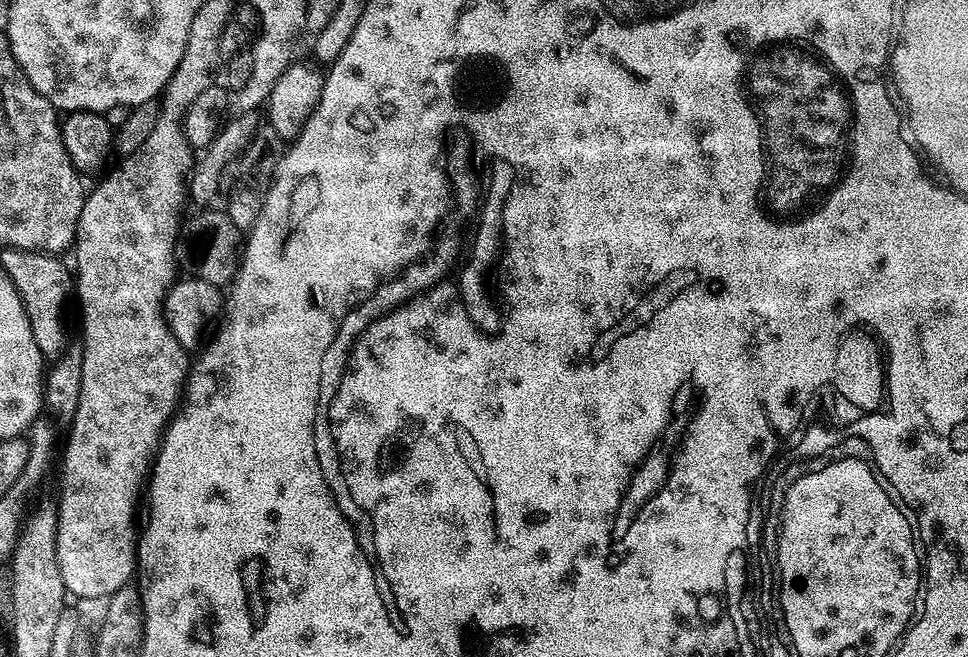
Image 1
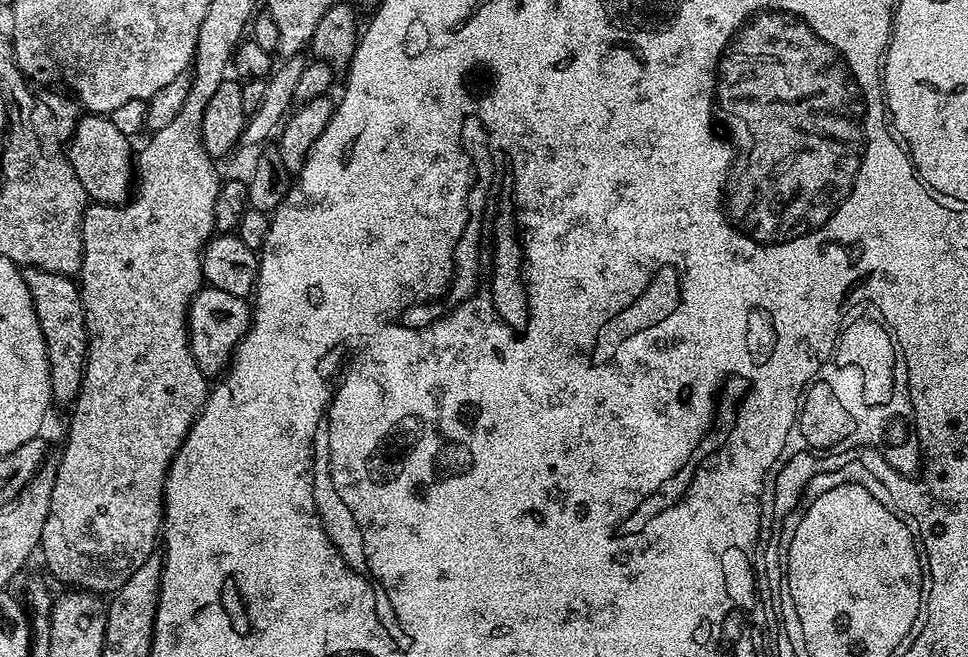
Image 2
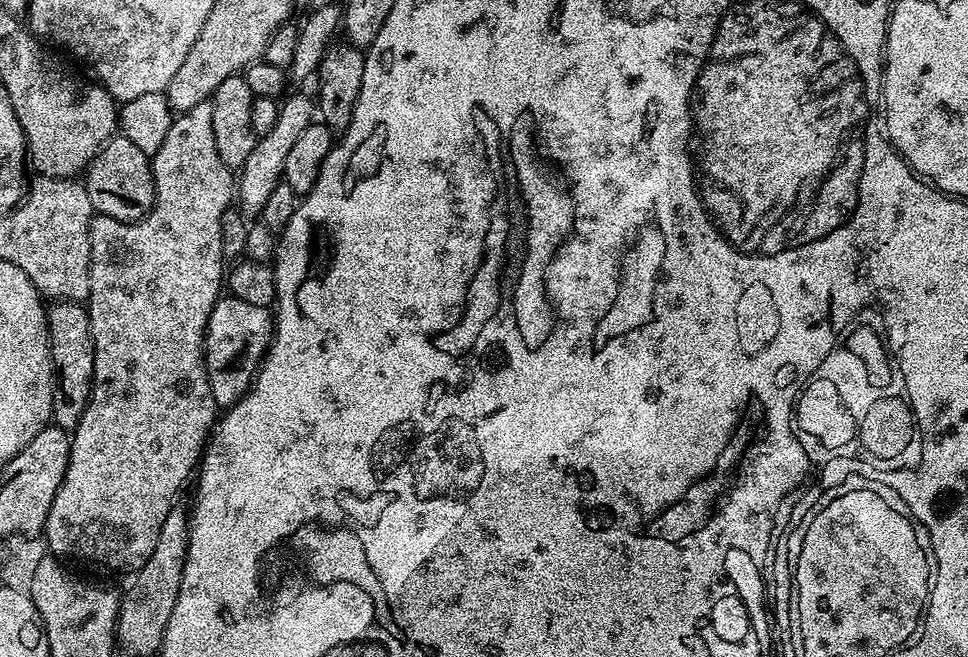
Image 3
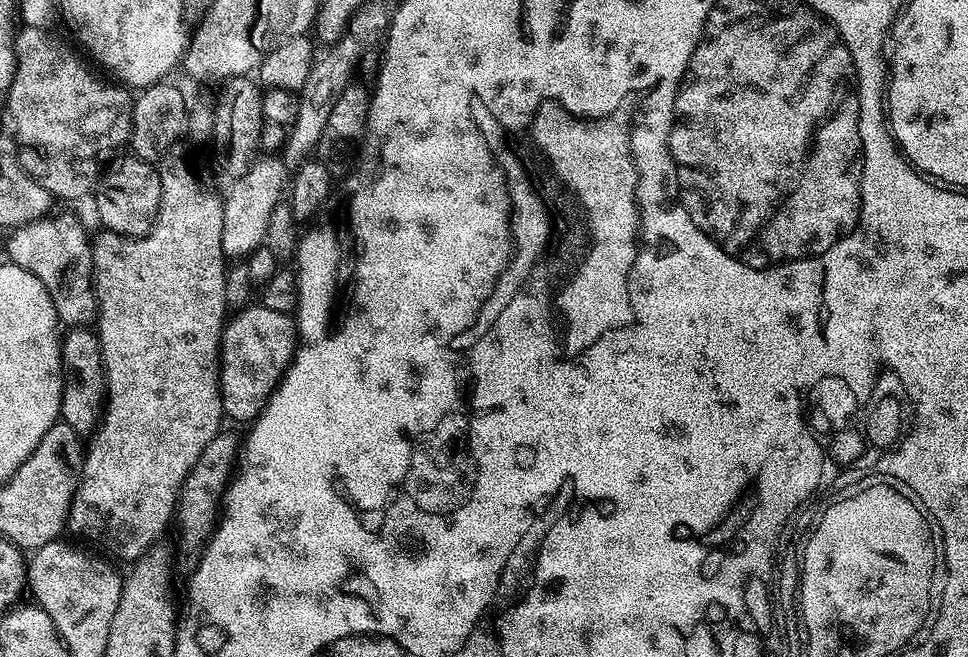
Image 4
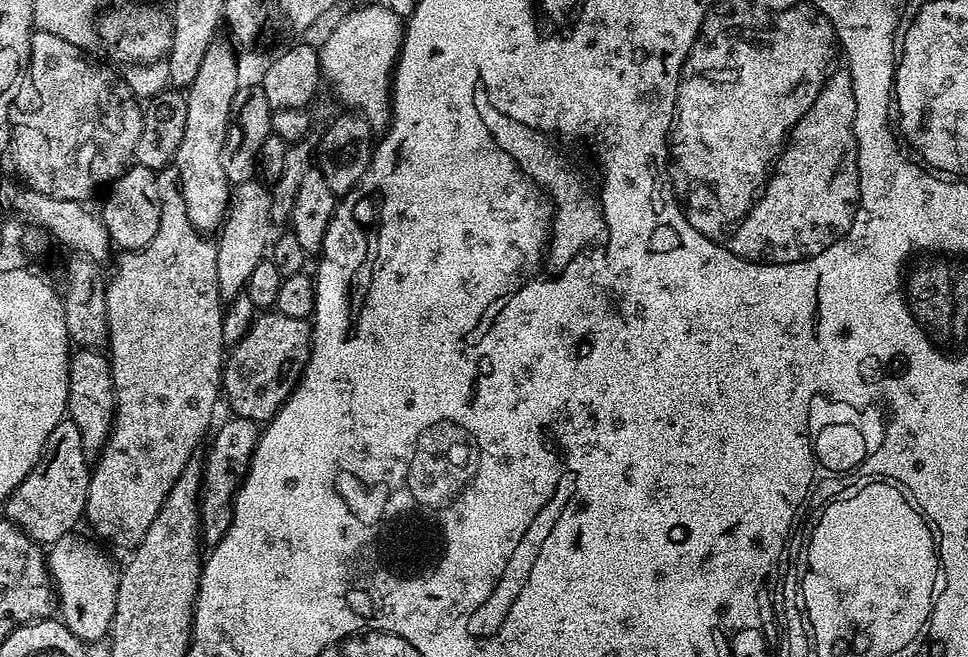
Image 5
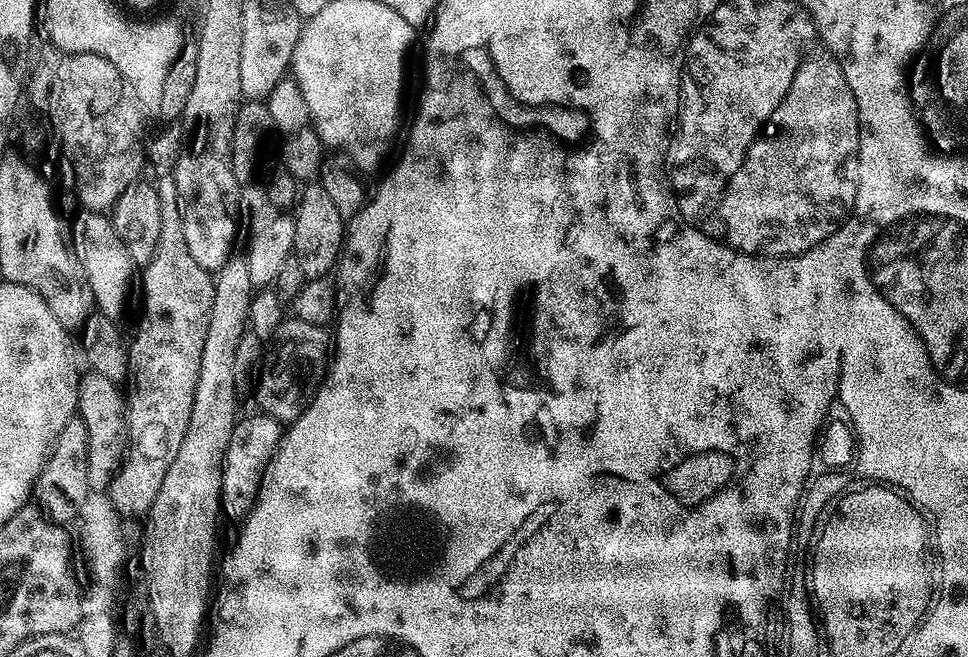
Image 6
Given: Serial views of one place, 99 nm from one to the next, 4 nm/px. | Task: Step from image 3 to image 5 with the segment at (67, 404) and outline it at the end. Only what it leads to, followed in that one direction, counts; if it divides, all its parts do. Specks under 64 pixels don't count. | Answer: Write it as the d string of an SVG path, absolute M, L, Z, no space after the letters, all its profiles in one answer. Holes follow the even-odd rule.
M81 348L71 353L68 362L68 410L67 419L78 426L82 437L82 450L89 462L99 460L108 435L112 433L112 423L116 417L116 391L112 377L112 365L103 351Z

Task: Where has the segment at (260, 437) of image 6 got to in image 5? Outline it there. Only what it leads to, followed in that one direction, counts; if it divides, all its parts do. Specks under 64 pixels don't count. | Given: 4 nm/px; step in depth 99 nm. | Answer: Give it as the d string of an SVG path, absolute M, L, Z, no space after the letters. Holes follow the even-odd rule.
M231 418L220 429L215 429L211 437L212 449L208 452L208 460L203 461L204 481L200 484L200 538L205 545L214 546L222 542L226 530L230 530L232 521L231 503L236 495L240 481L248 475L248 464L252 460L252 452L258 439L258 424L254 420Z

